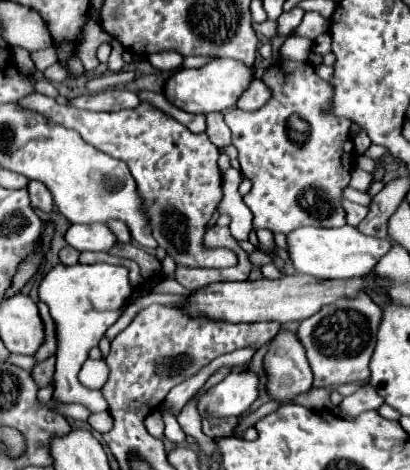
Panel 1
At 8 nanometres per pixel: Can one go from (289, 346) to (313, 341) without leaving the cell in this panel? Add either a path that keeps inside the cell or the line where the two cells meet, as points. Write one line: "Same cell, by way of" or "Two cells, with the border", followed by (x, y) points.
Two cells, with the border (296, 333), (298, 339), (300, 340), (300, 343), (302, 343), (302, 345), (304, 346), (305, 354), (313, 373), (313, 387)

